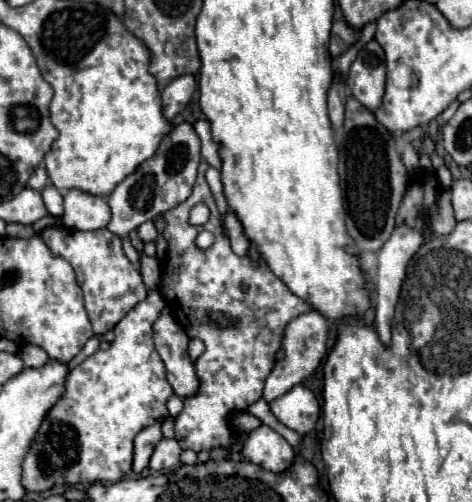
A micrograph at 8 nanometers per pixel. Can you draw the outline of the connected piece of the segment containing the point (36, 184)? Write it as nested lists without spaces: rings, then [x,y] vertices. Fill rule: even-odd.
[[[39,167],[39,169],[31,175],[27,187],[29,187],[29,189],[35,189],[35,191],[43,191],[45,185],[47,185],[47,171],[45,171],[43,167]]]

